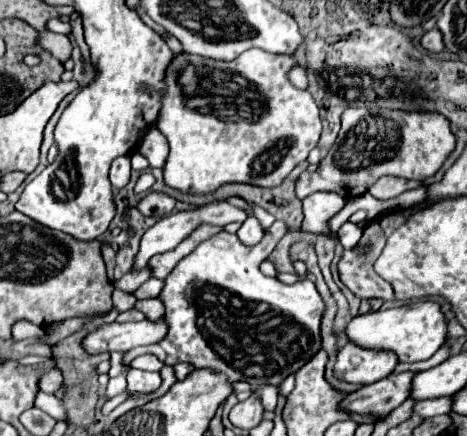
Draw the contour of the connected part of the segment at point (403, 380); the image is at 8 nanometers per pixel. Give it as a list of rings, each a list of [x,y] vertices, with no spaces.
[[[402,372],[402,374],[390,374],[366,386],[360,386],[358,390],[342,398],[340,408],[344,412],[354,412],[360,416],[374,416],[376,420],[386,418],[392,410],[396,410],[408,398],[412,378],[414,378],[414,372]]]

